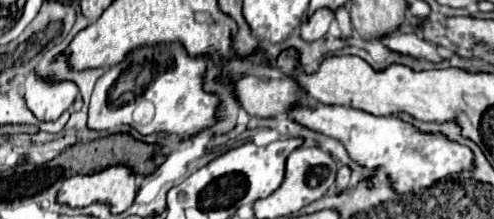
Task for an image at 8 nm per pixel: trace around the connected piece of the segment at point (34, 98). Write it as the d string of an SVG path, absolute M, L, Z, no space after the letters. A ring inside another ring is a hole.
M31 70L25 78L27 108L39 120L57 120L75 101L79 88L71 80L49 80Z

